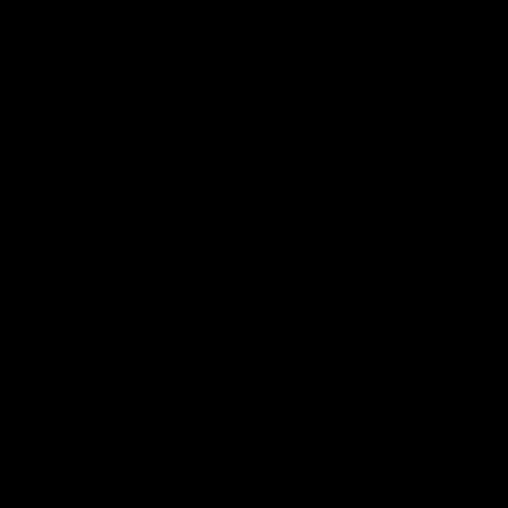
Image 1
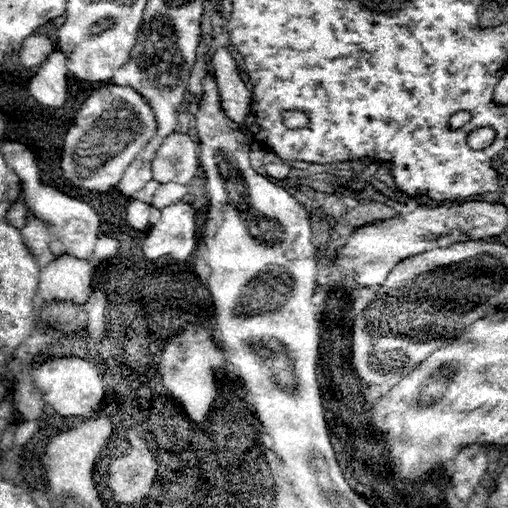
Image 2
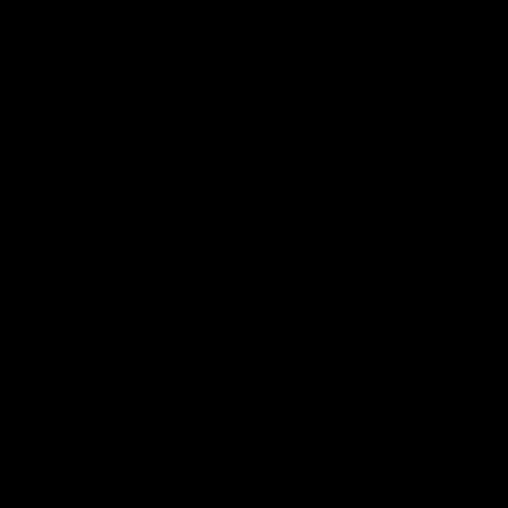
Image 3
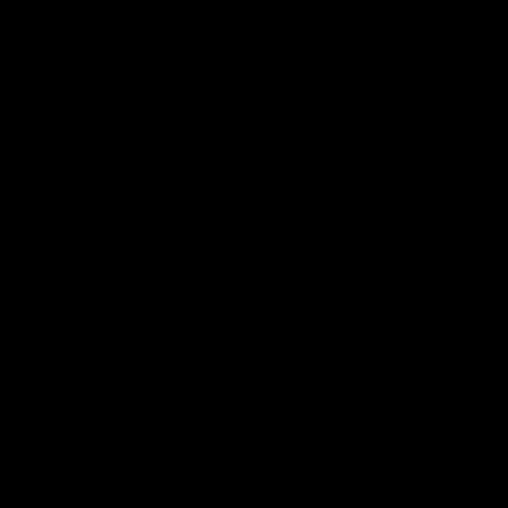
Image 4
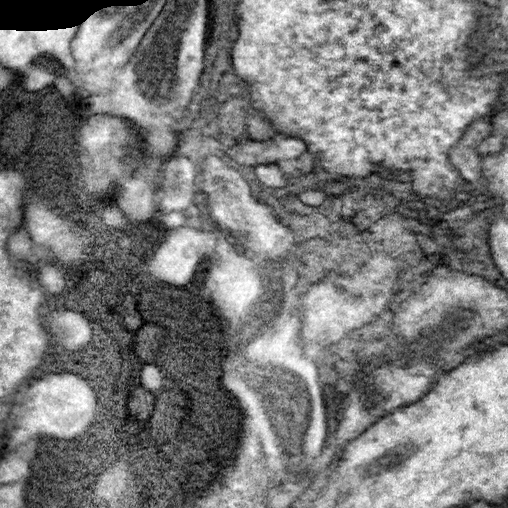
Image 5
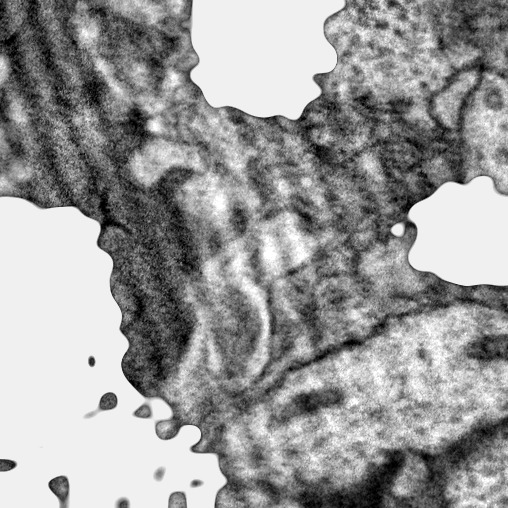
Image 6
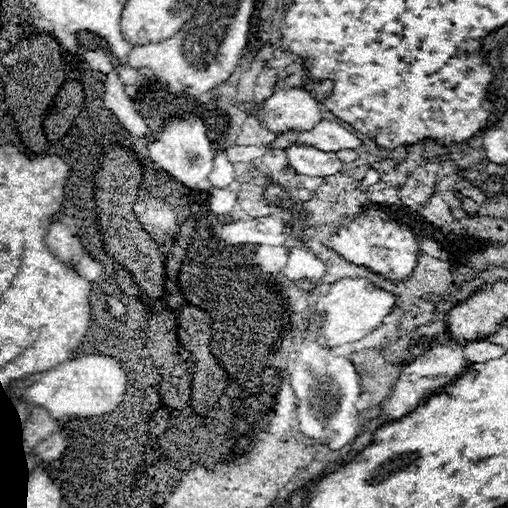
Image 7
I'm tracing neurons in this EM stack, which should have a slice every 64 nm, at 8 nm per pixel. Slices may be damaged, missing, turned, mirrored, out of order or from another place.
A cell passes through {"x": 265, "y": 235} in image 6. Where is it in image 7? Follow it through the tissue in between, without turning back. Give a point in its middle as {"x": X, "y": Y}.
{"x": 353, "y": 308}

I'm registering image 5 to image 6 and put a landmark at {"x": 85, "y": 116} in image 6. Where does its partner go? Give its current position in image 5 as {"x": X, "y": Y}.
{"x": 107, "y": 220}

